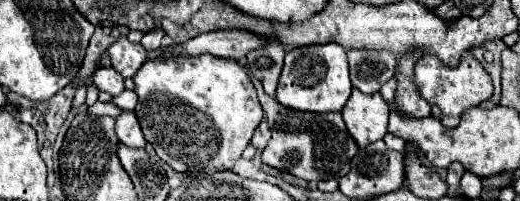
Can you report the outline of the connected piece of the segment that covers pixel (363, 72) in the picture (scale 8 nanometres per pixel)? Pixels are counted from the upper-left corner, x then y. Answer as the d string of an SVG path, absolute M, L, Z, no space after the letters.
M349 50L351 82L363 94L375 94L387 80L393 78L397 58L389 50Z

